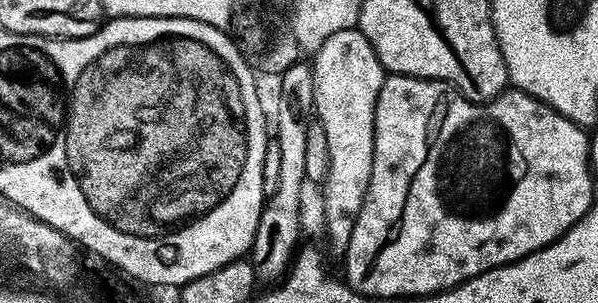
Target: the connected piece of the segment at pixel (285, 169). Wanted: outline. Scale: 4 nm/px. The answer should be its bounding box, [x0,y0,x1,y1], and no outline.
[248,60,315,284]

